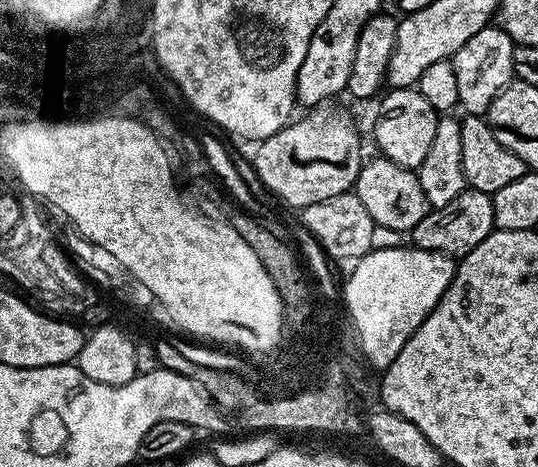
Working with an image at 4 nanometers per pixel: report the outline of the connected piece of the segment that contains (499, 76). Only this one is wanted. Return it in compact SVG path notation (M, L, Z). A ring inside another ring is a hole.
M489 24L478 36L470 36L450 61L458 79L460 106L468 109L467 113L472 116L487 115L492 101L514 81L514 43L496 24Z

